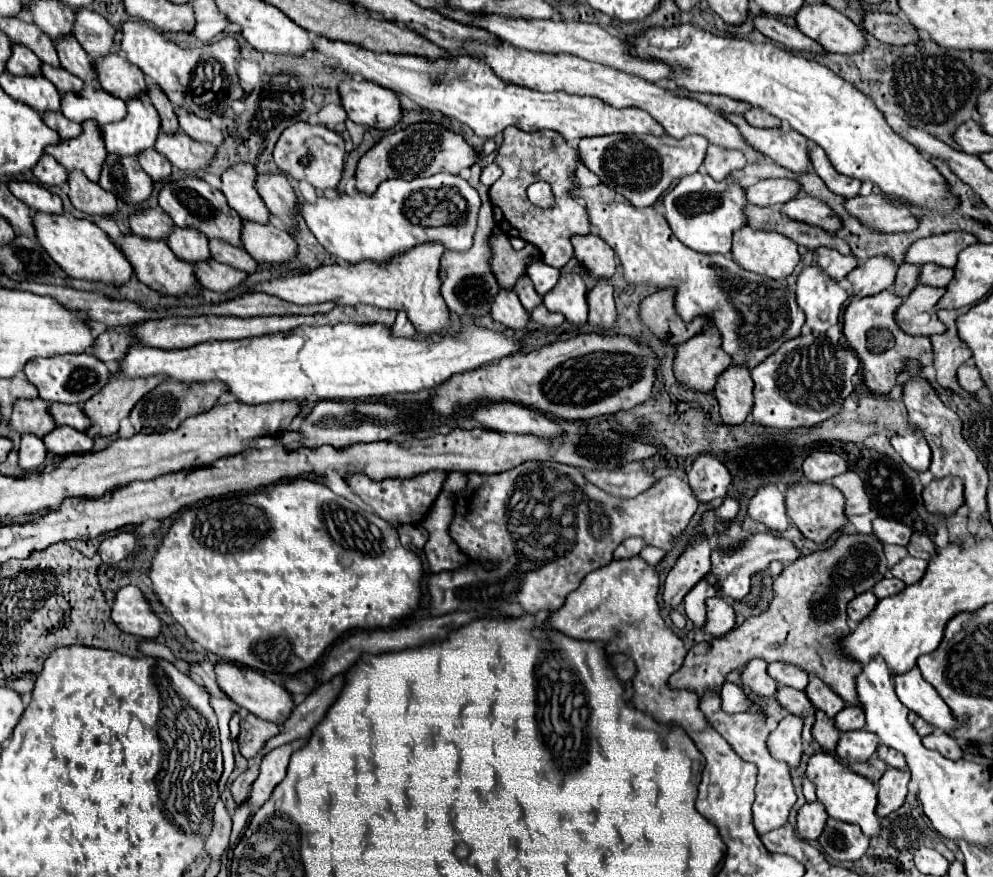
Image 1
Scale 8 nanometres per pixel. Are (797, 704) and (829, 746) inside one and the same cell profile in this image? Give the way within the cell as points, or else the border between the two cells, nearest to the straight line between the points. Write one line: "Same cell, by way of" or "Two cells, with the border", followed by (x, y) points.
Two cells, with the border (814, 740), (812, 735), (812, 729), (815, 725), (816, 710)

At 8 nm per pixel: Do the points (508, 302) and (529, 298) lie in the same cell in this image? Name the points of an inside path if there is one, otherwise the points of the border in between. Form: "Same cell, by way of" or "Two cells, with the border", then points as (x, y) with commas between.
Two cells, with the border (513, 289), (517, 293), (517, 296), (519, 297), (520, 303), (523, 305), (523, 308), (525, 308), (525, 310), (529, 314)

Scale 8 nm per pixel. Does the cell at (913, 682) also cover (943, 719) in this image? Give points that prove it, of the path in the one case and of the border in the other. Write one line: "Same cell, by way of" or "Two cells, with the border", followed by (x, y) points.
Same cell, by way of (919, 691), (934, 705)

